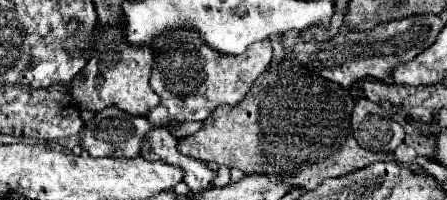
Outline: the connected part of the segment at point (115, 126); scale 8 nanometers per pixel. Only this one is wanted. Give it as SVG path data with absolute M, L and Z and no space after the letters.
M108 107L106 111L96 113L96 117L86 123L82 147L88 149L92 157L138 157L144 149L146 135L152 129L156 127L148 119L128 115L126 111L120 111L116 107Z

